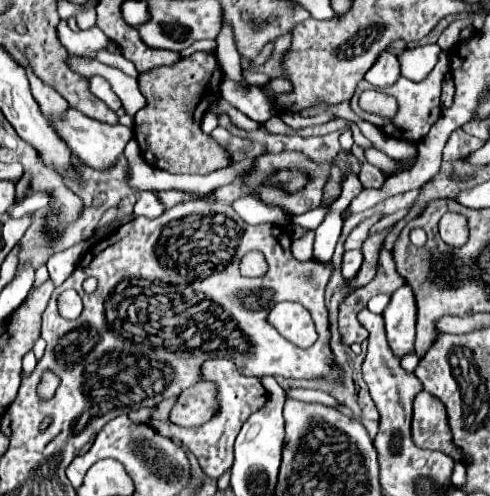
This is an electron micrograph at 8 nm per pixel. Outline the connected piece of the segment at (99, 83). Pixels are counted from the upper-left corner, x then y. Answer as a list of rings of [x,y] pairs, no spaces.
[[[91,77],[91,91],[93,91],[95,95],[99,95],[99,97],[101,97],[101,101],[105,101],[109,109],[117,111],[117,109],[121,107],[119,97],[117,97],[117,95],[111,91],[109,81],[105,81],[103,77]]]

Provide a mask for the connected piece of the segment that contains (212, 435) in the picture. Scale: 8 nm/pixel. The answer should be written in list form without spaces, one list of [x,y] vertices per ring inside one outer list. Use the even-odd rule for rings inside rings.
[[[209,359],[201,365],[201,381],[211,381],[215,385],[215,391],[217,391],[217,411],[215,411],[215,417],[211,417],[205,425],[201,427],[195,427],[195,429],[185,429],[185,427],[171,427],[163,421],[157,421],[157,419],[151,419],[151,427],[155,431],[159,431],[161,435],[169,437],[169,439],[179,439],[183,443],[185,449],[189,449],[201,469],[217,479],[225,473],[225,469],[231,467],[231,461],[233,461],[233,443],[235,443],[235,437],[239,433],[239,429],[243,427],[243,423],[249,419],[251,413],[259,411],[265,401],[267,401],[267,391],[265,387],[259,383],[259,377],[247,377],[247,375],[241,375],[237,365],[229,359]]]

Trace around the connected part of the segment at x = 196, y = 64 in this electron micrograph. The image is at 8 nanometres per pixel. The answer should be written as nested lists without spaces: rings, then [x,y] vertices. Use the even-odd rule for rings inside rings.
[[[197,51],[187,59],[179,59],[173,65],[167,67],[155,67],[151,71],[139,73],[137,83],[139,91],[147,99],[147,105],[137,111],[133,133],[141,149],[141,157],[147,165],[155,169],[163,169],[169,173],[191,173],[191,175],[209,175],[217,169],[231,165],[231,155],[225,147],[221,147],[211,135],[203,135],[201,131],[201,119],[207,113],[207,109],[219,101],[221,91],[219,85],[223,81],[223,71],[219,67],[215,51]]]

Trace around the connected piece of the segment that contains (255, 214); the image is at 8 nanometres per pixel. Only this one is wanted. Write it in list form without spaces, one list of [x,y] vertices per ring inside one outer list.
[[[245,195],[237,201],[231,203],[231,207],[239,213],[239,217],[251,225],[257,225],[257,223],[287,223],[287,217],[289,213],[283,213],[283,209],[269,209],[267,205],[263,205],[259,199],[251,197],[251,195]]]

